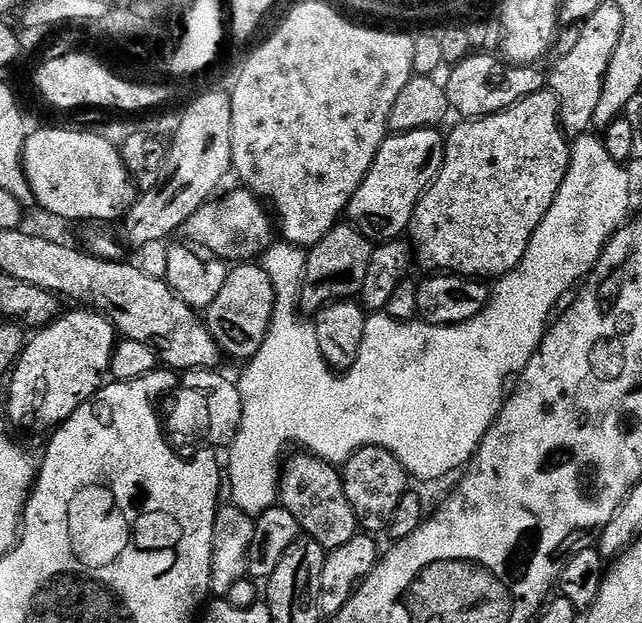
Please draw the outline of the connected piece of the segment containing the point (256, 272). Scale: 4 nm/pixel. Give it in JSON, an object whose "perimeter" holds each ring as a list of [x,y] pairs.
{"perimeter":[[[244,262],[229,271],[227,282],[218,298],[206,310],[206,323],[221,349],[242,360],[255,356],[268,333],[276,304],[273,284],[261,265]]]}

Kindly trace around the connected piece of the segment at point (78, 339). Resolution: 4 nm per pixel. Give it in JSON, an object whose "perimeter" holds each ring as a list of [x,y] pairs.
{"perimeter":[[[80,310],[84,312],[68,312],[45,324],[35,333],[36,336],[24,345],[24,352],[16,360],[11,377],[6,385],[8,391],[8,416],[16,424],[36,432],[39,428],[55,429],[78,410],[92,396],[104,387],[110,376],[112,358],[116,354],[118,333],[115,325],[95,310]]]}

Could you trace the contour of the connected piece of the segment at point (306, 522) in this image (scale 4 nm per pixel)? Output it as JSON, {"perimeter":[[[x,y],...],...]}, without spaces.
{"perimeter":[[[300,450],[295,454],[289,455],[282,464],[279,503],[298,518],[300,531],[307,539],[318,542],[325,550],[346,546],[350,538],[358,535],[358,525],[350,498],[346,498],[341,469],[310,452]]]}

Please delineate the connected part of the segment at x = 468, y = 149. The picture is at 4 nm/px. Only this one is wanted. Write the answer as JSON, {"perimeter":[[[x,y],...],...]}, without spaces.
{"perimeter":[[[550,90],[530,94],[530,98],[518,102],[506,112],[499,112],[496,116],[468,118],[460,123],[464,124],[458,125],[452,133],[450,131],[447,133],[444,146],[444,165],[441,166],[440,173],[436,175],[436,179],[432,181],[432,185],[424,193],[423,198],[420,199],[420,205],[416,207],[412,215],[410,243],[414,260],[417,265],[420,263],[425,268],[423,271],[428,274],[455,274],[469,278],[489,278],[488,276],[499,278],[505,276],[510,270],[514,270],[514,266],[518,266],[518,262],[522,262],[522,258],[530,246],[530,238],[534,238],[534,230],[538,230],[538,226],[546,218],[546,210],[550,210],[550,206],[568,173],[570,140],[560,123],[558,98]]]}

